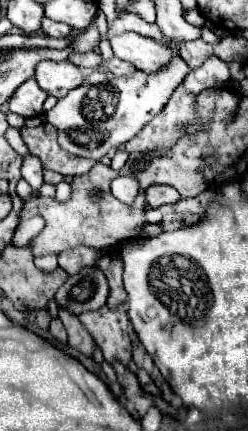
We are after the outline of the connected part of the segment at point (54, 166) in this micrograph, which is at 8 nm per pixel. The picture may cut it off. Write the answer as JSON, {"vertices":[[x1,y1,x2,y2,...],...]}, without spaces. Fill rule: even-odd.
{"vertices":[[48,122,36,128,20,128,20,132,30,154,38,156,42,166,48,170,54,170,60,174,84,174,96,164,94,160,64,152,58,144,58,130]]}

